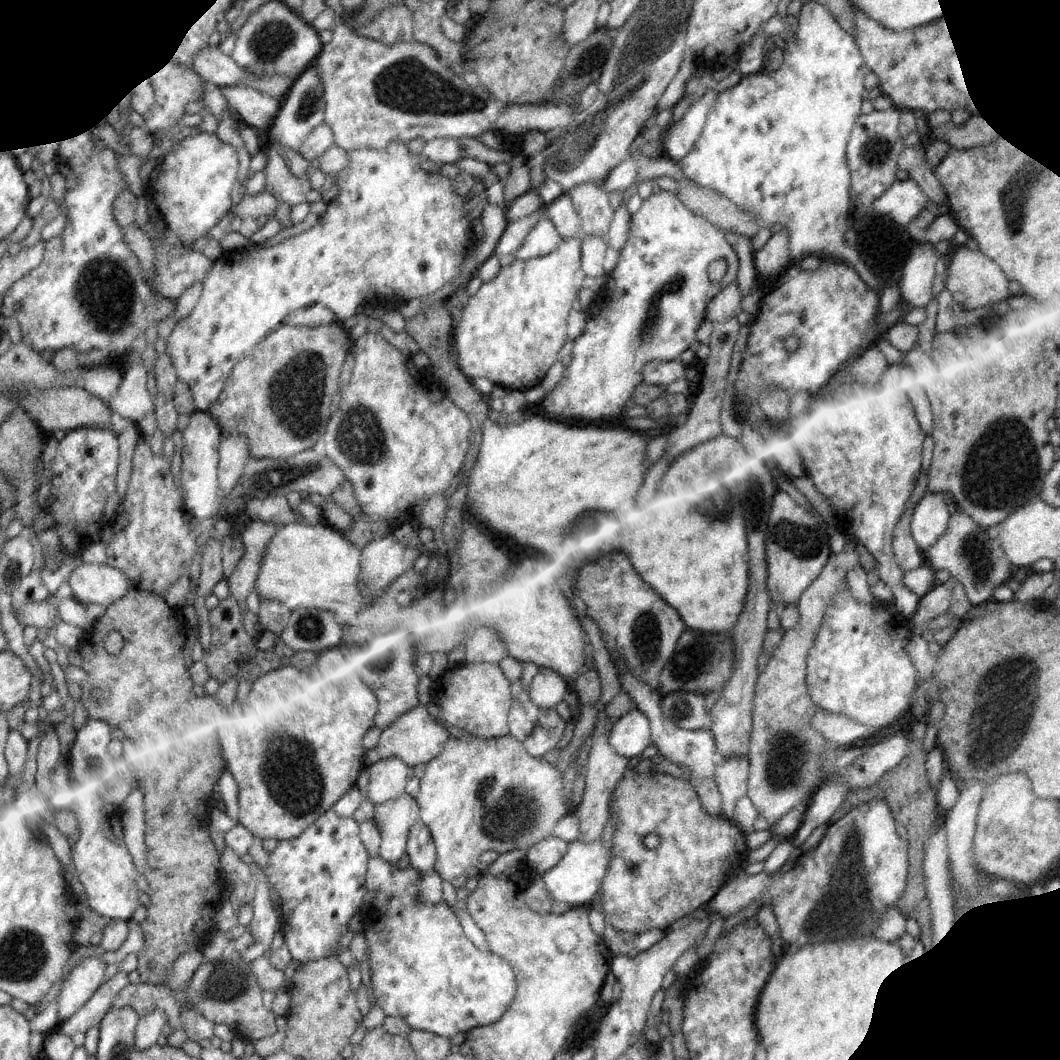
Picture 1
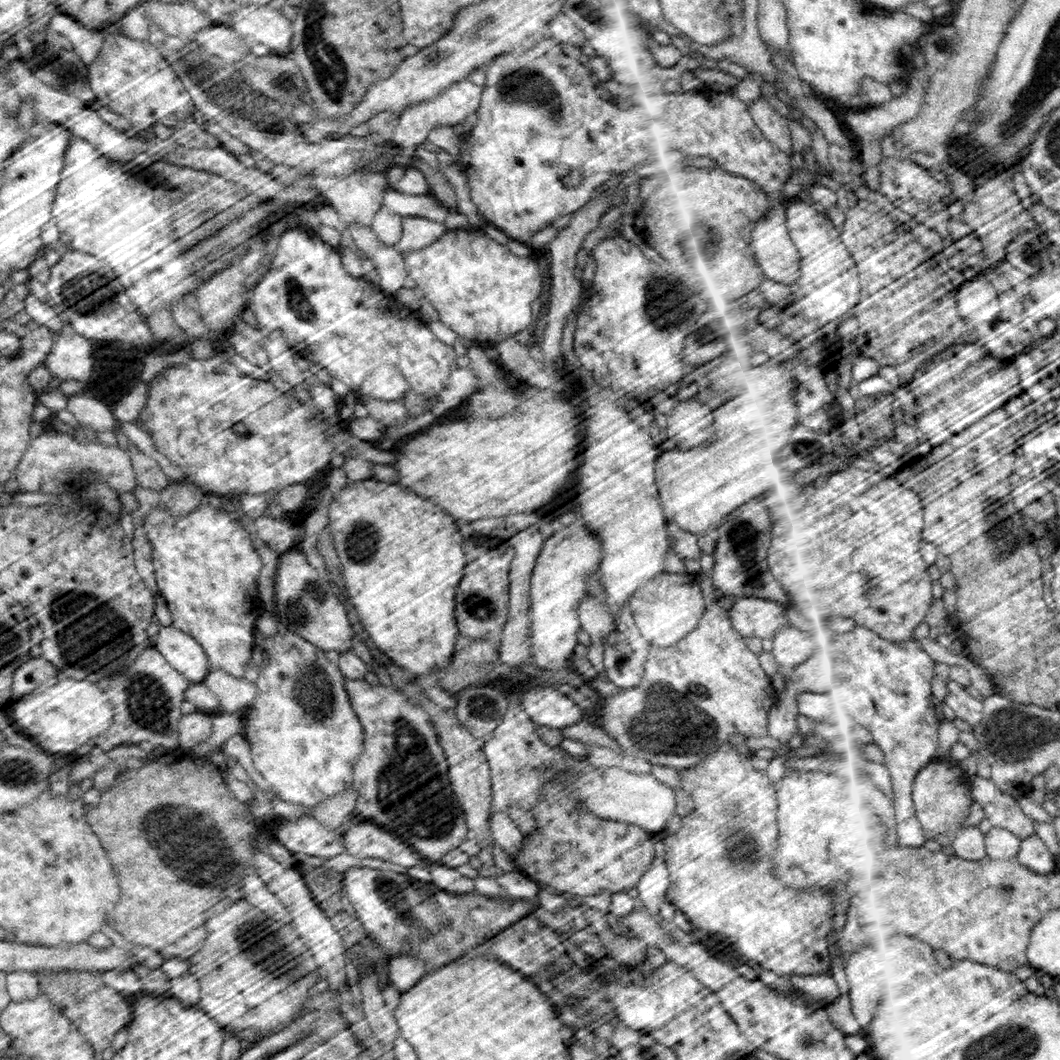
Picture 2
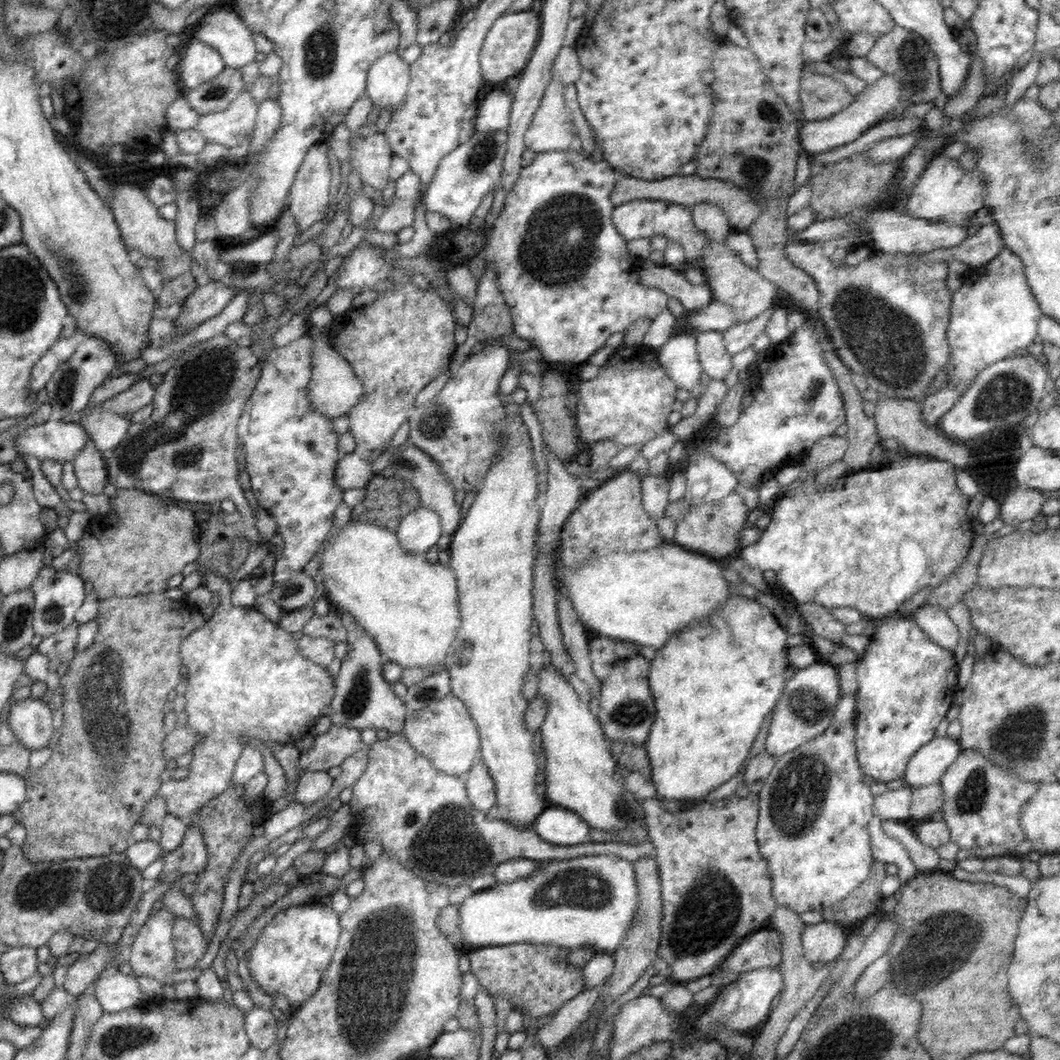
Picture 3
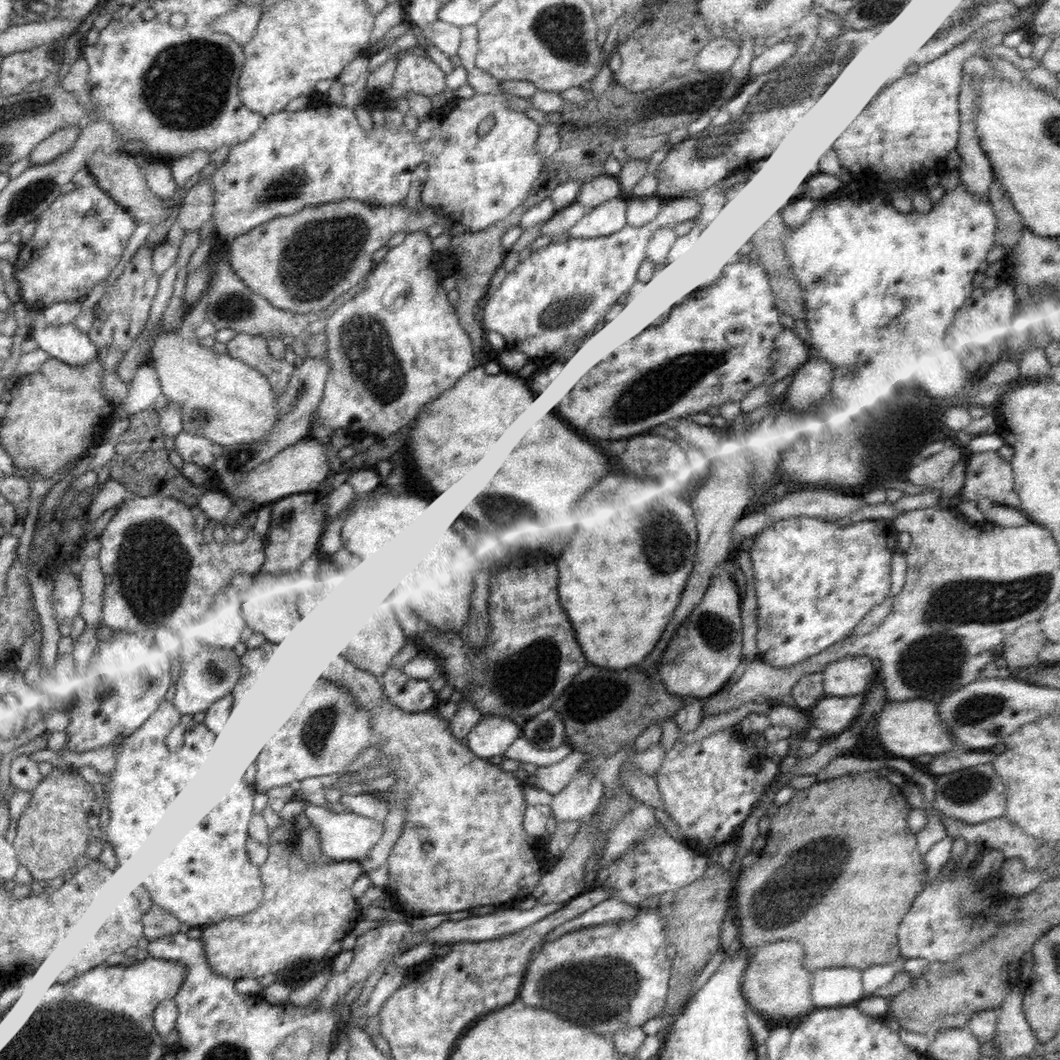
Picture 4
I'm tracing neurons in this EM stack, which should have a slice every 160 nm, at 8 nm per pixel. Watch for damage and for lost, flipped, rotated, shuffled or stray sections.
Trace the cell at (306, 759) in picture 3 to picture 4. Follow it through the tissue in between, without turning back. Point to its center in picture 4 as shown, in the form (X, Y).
(461, 848)

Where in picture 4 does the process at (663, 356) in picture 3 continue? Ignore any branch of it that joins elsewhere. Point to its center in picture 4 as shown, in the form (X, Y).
(604, 219)

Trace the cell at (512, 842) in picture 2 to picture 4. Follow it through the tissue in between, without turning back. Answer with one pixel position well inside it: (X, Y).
(581, 796)

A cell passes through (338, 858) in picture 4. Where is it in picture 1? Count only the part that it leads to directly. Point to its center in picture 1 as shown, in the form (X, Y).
(581, 870)

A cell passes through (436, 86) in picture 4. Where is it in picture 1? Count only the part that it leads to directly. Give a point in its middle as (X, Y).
(281, 183)

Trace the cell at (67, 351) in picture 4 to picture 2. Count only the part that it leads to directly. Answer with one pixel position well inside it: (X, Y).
(978, 303)

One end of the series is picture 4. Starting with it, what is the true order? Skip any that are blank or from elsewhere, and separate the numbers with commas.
4, 1, 2, 3

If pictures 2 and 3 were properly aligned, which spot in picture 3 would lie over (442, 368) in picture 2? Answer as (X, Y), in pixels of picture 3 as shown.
(659, 483)

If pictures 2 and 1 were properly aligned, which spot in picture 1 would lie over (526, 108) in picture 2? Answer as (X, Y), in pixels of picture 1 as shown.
(396, 184)

